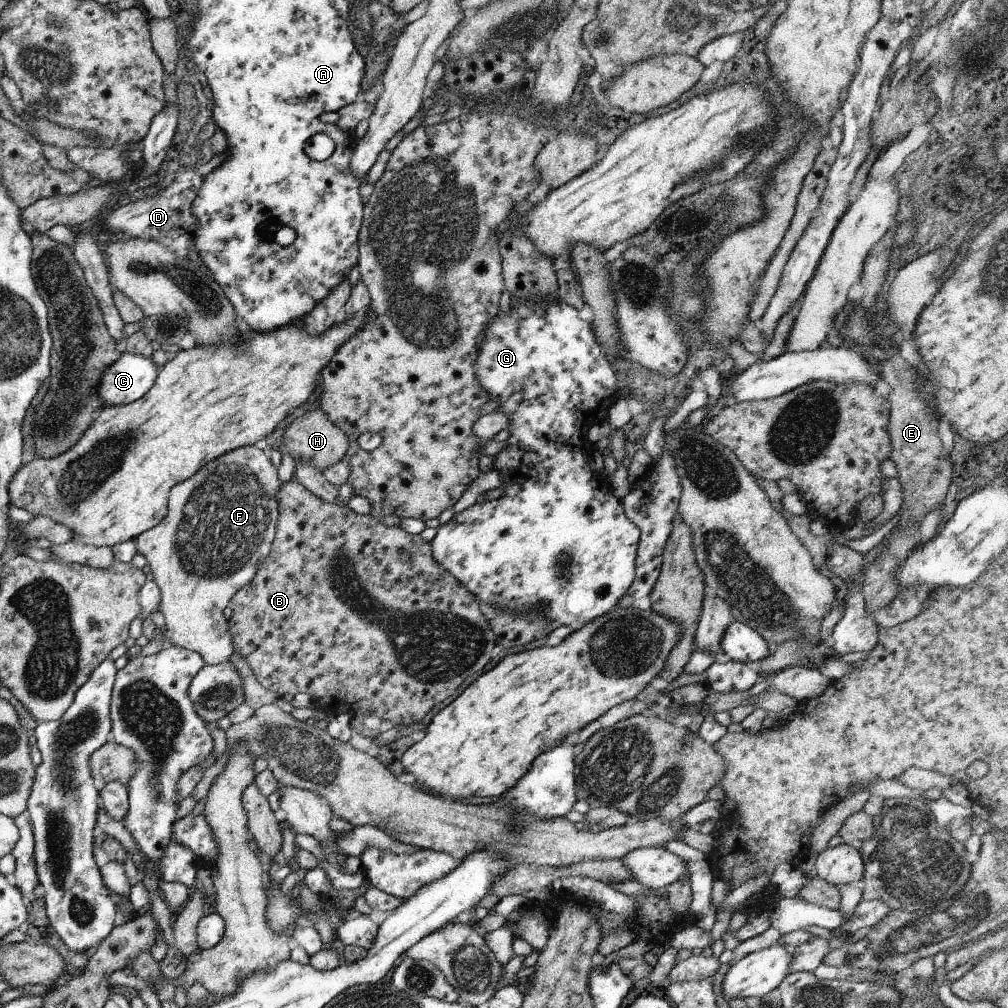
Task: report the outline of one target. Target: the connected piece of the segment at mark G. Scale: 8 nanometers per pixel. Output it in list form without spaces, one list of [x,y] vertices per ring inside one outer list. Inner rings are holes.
[[[557,295],[551,302],[511,302],[509,300],[509,310],[506,315],[497,314],[489,320],[489,324],[483,330],[483,340],[477,348],[477,358],[473,362],[473,372],[477,377],[477,384],[485,390],[487,400],[498,403],[495,412],[501,412],[509,418],[507,426],[508,438],[507,444],[497,454],[492,457],[492,470],[495,470],[499,476],[502,489],[502,495],[499,498],[475,502],[461,512],[453,514],[445,524],[436,527],[436,534],[429,542],[432,546],[433,560],[445,570],[471,596],[473,600],[483,602],[491,608],[501,608],[507,612],[529,612],[533,608],[541,608],[541,614],[545,622],[553,626],[569,626],[572,629],[578,629],[598,616],[603,616],[605,612],[616,609],[615,604],[619,598],[625,596],[625,592],[631,582],[635,568],[633,568],[639,530],[625,516],[620,499],[613,497],[609,486],[605,482],[602,474],[593,474],[587,468],[587,461],[590,459],[590,452],[596,447],[586,438],[586,432],[591,426],[605,422],[607,420],[608,408],[616,401],[619,394],[618,379],[619,377],[611,368],[610,362],[606,355],[603,354],[601,347],[593,336],[590,324],[581,320],[577,314],[577,308],[559,301]]]

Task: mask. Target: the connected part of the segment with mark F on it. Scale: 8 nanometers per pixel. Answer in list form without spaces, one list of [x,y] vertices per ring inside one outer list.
[[[249,445],[221,454],[204,464],[193,476],[169,490],[165,518],[132,540],[136,553],[146,560],[147,574],[152,575],[152,581],[159,589],[158,610],[164,619],[168,644],[197,652],[205,665],[230,662],[233,649],[223,608],[235,591],[256,576],[257,566],[269,554],[275,534],[277,492],[281,481],[277,478],[277,467],[271,464],[267,453],[267,450]]]

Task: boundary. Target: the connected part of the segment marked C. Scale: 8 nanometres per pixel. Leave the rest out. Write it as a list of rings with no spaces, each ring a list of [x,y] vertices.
[[[123,352],[101,374],[101,384],[97,386],[101,408],[125,406],[139,400],[153,386],[157,372],[151,357]]]

